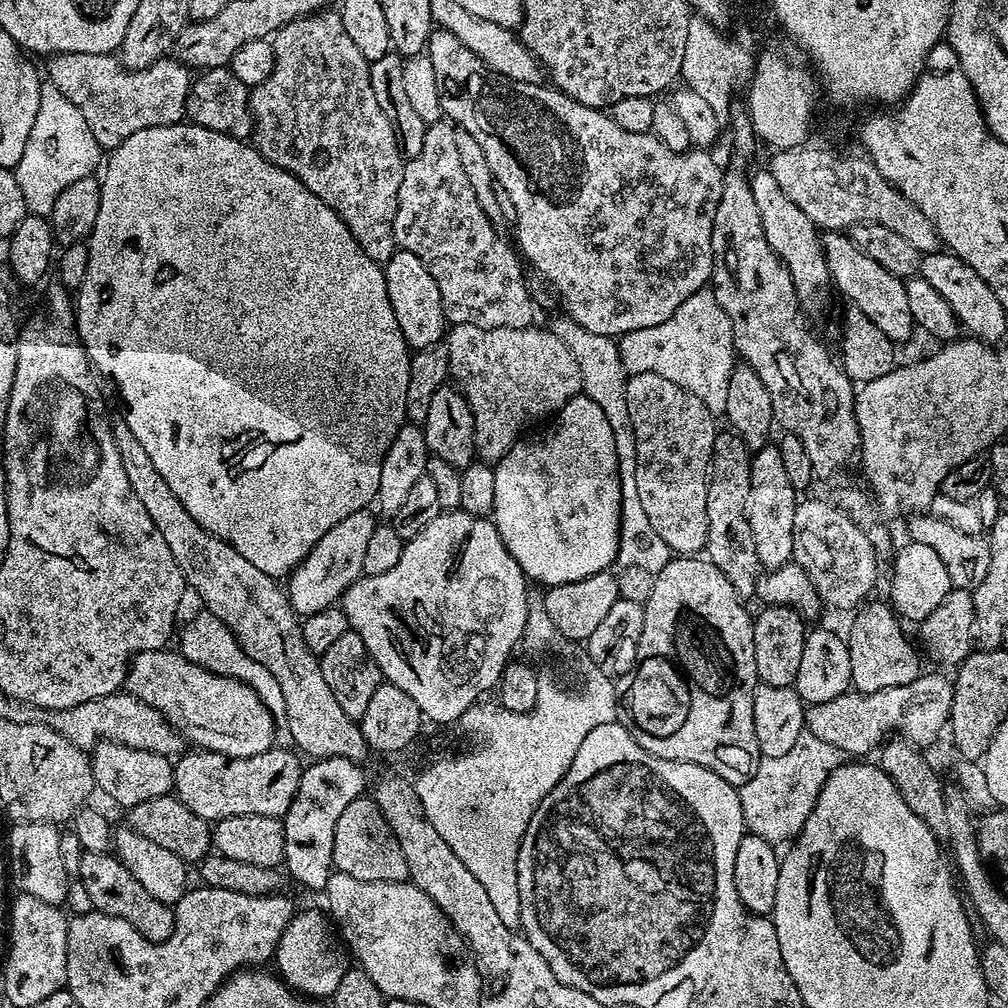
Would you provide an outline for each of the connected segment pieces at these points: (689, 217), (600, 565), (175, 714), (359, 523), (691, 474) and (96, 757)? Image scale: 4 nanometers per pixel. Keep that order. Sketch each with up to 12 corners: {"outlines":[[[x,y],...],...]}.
{"outlines":[[[436,28],[445,109],[569,319],[711,281],[724,168]],[[581,394],[495,465],[495,523],[540,586],[611,569],[621,457]],[[179,651],[139,652],[131,695],[192,728],[200,750],[246,758],[277,743],[249,684]],[[359,508],[318,538],[286,580],[305,617],[360,579],[378,516]],[[627,379],[638,495],[673,553],[706,542],[718,431],[694,394]],[[125,744],[91,749],[92,779],[124,810],[174,788],[169,757]]]}

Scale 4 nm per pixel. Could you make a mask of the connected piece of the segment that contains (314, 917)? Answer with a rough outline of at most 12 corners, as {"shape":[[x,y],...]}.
{"shape":[[293,913],[274,957],[308,998],[331,997],[350,967],[329,917]]}

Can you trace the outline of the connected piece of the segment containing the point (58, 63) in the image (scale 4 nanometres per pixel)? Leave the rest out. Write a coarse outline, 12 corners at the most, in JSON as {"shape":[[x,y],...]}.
{"shape":[[57,52],[49,83],[102,150],[183,121],[191,71],[167,56]]}

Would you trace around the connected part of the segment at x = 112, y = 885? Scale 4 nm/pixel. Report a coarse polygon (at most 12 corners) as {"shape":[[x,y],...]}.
{"shape":[[106,852],[81,854],[93,909],[161,944],[174,934],[163,904]]}

